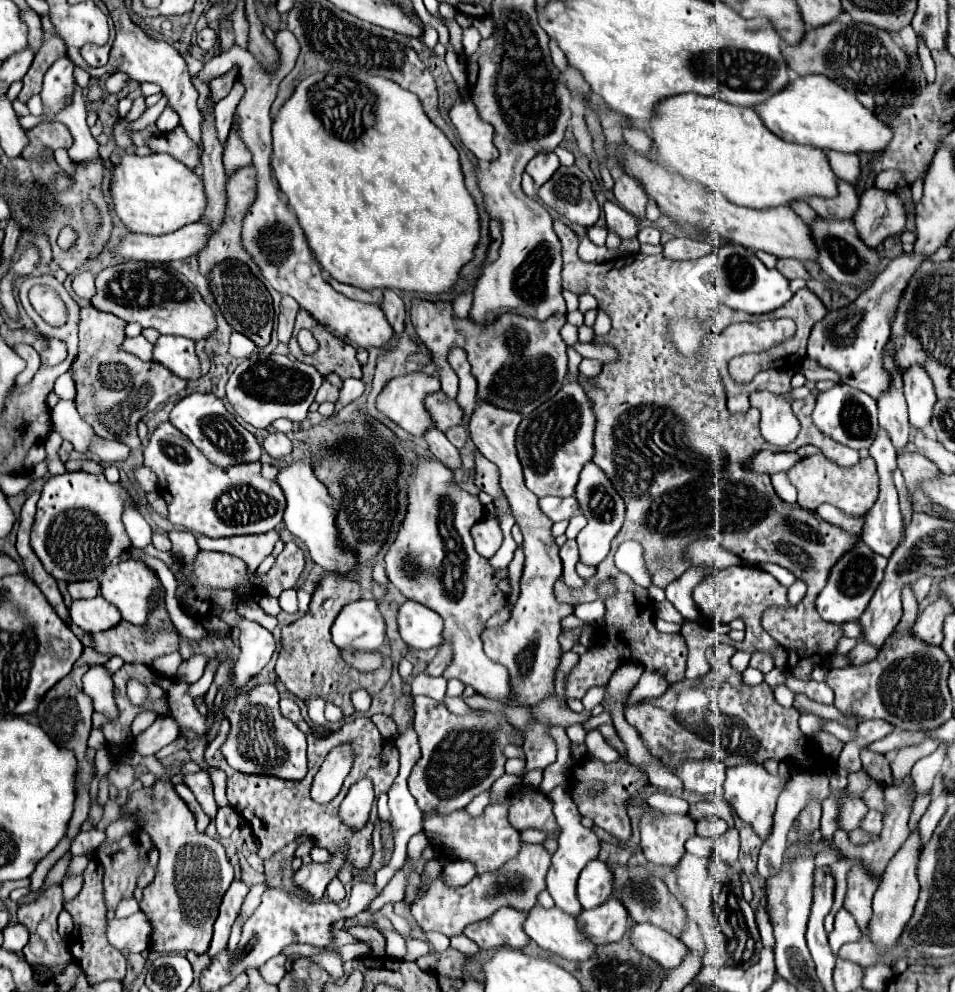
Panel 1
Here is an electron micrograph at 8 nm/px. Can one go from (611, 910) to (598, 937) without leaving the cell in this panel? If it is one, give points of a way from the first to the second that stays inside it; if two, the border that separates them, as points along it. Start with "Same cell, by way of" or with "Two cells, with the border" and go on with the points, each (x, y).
Same cell, by way of (608, 924)

